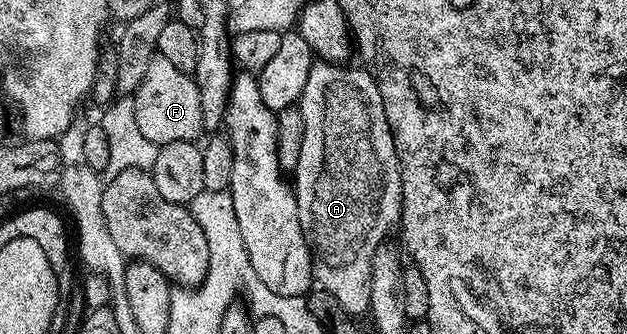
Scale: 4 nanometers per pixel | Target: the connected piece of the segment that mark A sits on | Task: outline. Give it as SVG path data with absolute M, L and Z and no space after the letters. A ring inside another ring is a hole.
M321 60L315 61L314 66L308 72L308 84L304 84L304 92L300 99L300 109L302 112L302 123L304 124L304 132L302 133L302 143L300 144L300 156L298 157L297 164L292 168L292 189L294 191L294 199L296 200L296 208L298 209L298 215L300 216L300 228L304 232L304 240L308 244L310 249L310 261L314 266L314 282L317 283L319 287L328 292L332 292L332 296L336 296L336 300L340 300L342 309L346 311L347 314L351 316L359 316L358 314L365 315L370 308L370 277L372 276L372 260L374 259L374 252L379 246L383 245L387 241L386 238L390 234L390 229L397 227L399 225L400 219L402 217L402 171L398 169L398 153L394 147L394 137L390 131L390 125L386 119L386 113L384 112L384 100L380 96L380 88L376 84L373 74L365 68L359 68L359 70L353 70L353 65L350 64L339 64L336 62L323 62Z

